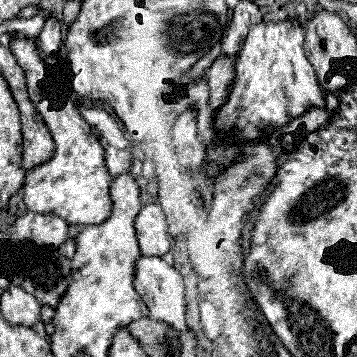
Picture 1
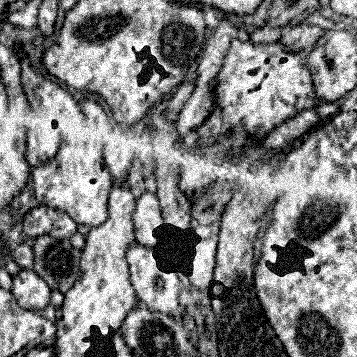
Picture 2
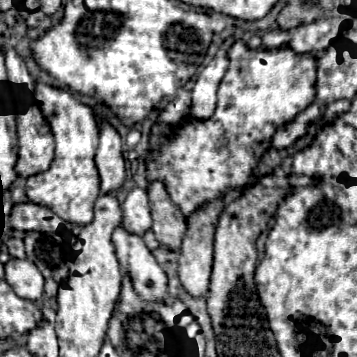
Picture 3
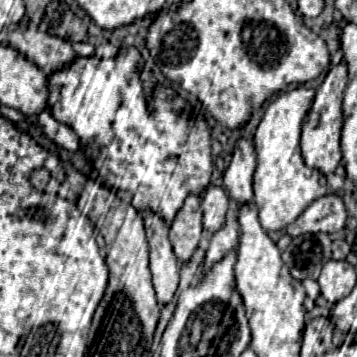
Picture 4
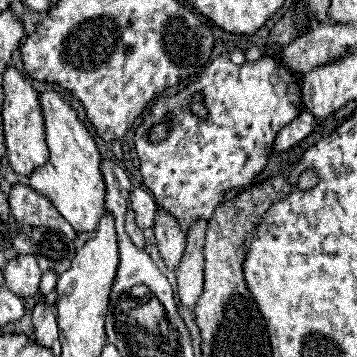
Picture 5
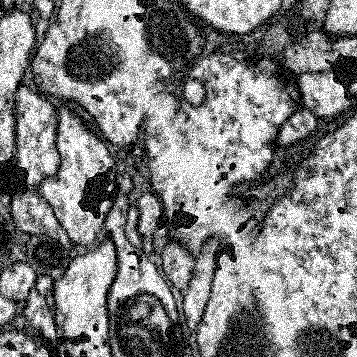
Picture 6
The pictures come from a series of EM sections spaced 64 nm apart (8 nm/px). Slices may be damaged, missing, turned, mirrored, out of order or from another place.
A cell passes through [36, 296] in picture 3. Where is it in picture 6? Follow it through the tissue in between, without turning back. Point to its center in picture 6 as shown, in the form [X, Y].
[16, 281]

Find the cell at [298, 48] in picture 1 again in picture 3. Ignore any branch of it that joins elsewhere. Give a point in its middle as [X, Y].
[263, 91]

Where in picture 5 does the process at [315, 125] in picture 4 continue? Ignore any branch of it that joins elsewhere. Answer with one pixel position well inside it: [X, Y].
[26, 142]

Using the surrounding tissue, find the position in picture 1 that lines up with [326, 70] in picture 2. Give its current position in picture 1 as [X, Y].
[322, 61]

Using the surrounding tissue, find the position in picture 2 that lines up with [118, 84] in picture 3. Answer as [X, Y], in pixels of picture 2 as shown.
[111, 85]

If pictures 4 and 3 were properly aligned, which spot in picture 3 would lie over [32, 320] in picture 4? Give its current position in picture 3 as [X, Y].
[322, 318]

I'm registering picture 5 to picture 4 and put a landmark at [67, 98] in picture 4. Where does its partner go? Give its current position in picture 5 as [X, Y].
[286, 96]

